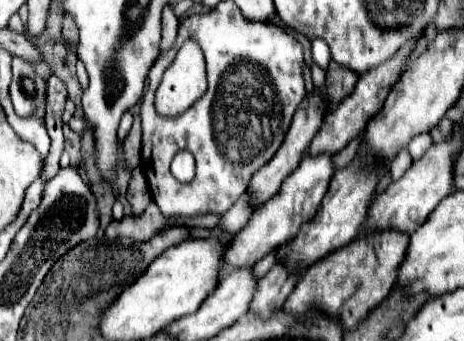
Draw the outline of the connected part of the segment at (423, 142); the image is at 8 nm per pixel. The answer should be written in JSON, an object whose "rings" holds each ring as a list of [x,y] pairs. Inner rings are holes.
{"rings":[[[421,133],[421,135],[413,137],[413,141],[407,145],[407,149],[409,149],[409,153],[413,155],[413,159],[419,159],[421,155],[427,153],[427,149],[429,149],[431,145],[433,145],[431,135],[429,135],[429,133]]]}

